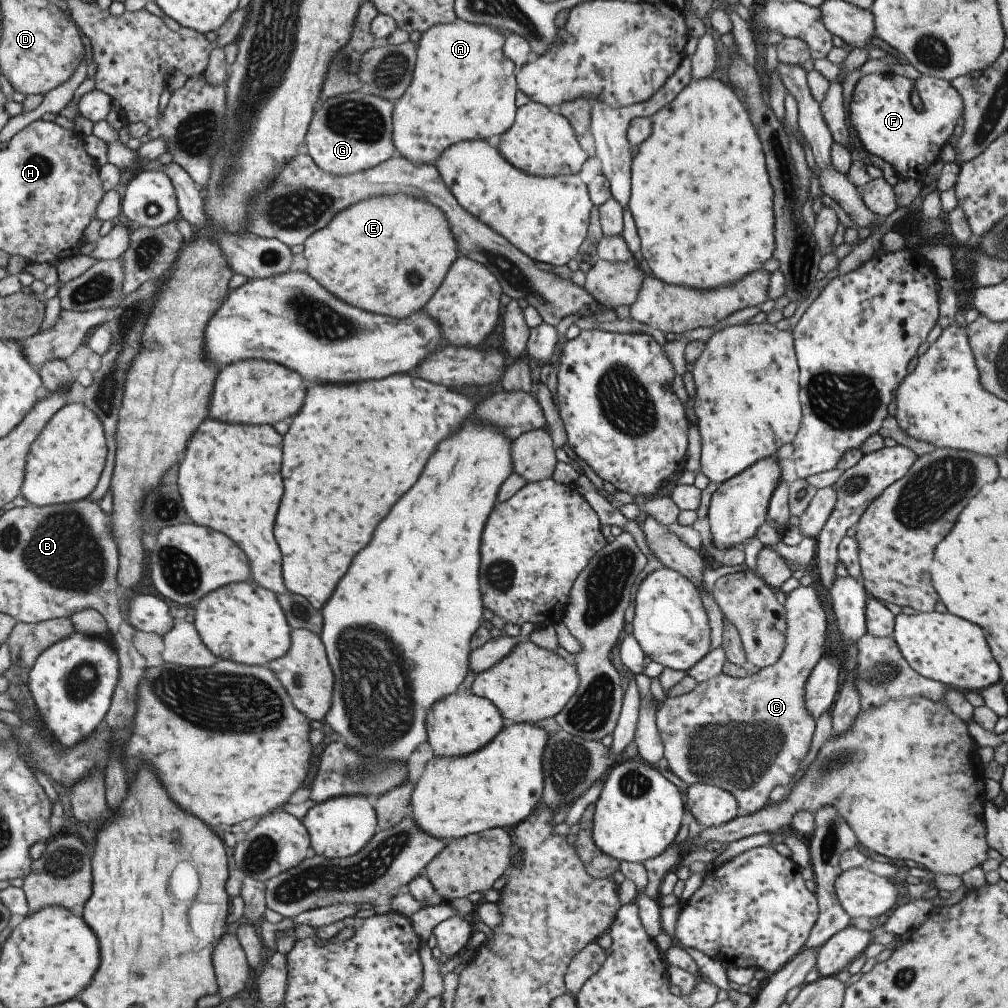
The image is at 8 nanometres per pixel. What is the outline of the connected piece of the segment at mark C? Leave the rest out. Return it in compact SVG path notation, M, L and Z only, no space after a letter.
M798 586L785 596L783 604L785 608L785 644L783 644L783 652L781 656L777 658L777 662L771 666L765 666L759 668L756 673L751 675L745 675L741 678L733 678L723 673L713 676L705 681L695 684L693 690L689 690L687 694L681 694L681 696L669 696L667 700L661 703L661 708L656 710L655 713L655 726L657 726L657 732L659 732L659 738L663 742L663 758L667 761L669 770L677 776L681 781L688 785L694 785L697 783L710 784L729 792L735 802L737 802L737 810L739 814L746 815L761 810L763 806L769 802L769 793L774 786L787 786L797 770L799 770L799 764L807 752L809 752L809 745L811 744L811 737L814 731L814 720L811 718L811 712L805 707L805 681L809 676L813 666L817 664L817 660L821 657L823 642L825 642L825 630L827 630L827 616L825 616L825 610L823 610L823 602L819 598L819 592L811 586L803 587Z

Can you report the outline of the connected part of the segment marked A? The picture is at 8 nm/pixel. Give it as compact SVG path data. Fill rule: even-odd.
M456 18L427 28L416 45L416 61L405 92L393 102L391 142L395 150L413 166L433 165L439 154L452 144L485 139L504 133L514 121L515 65L503 56L503 35L497 28L485 24L471 24Z

